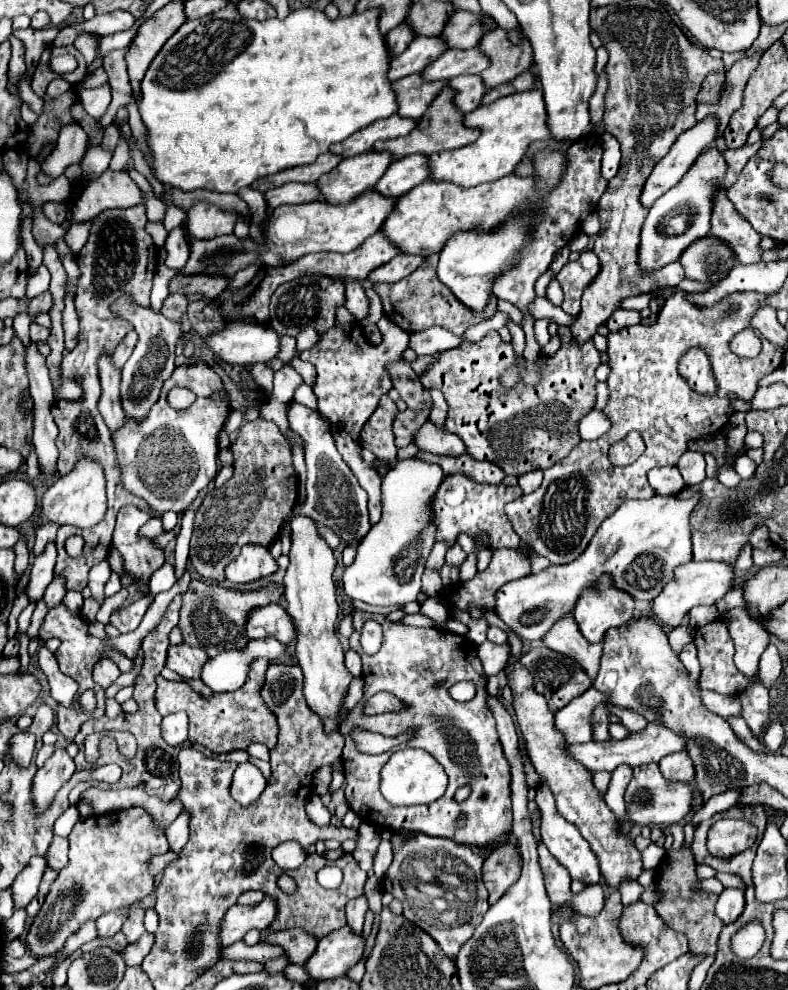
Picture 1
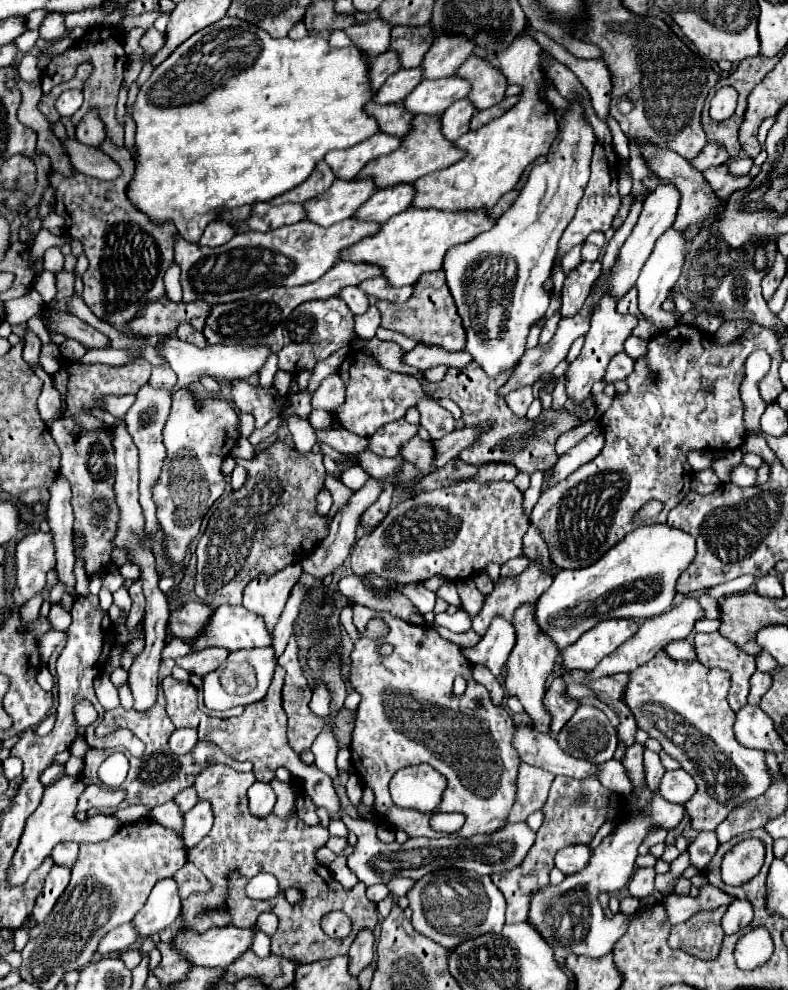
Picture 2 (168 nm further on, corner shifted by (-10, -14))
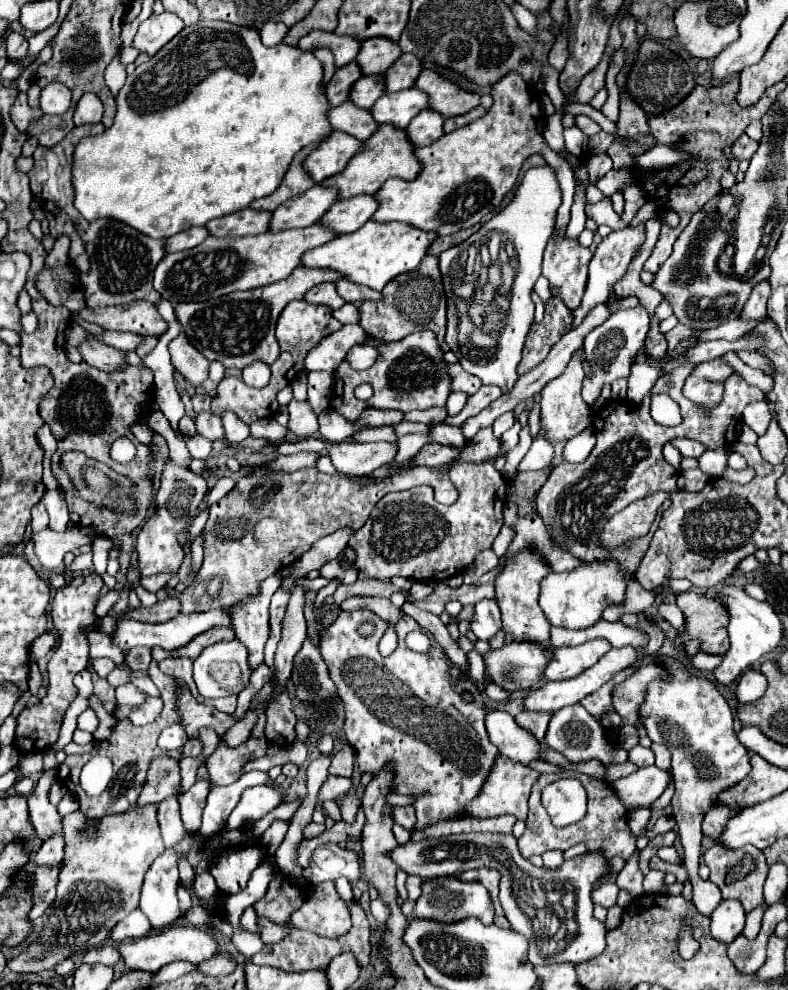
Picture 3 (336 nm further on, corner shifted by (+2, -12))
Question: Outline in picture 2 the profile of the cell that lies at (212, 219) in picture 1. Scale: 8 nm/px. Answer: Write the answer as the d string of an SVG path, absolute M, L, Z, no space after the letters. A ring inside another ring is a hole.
M218 220L206 226L198 244L200 246L220 246L220 244L226 244L234 234L236 230L230 224L226 224L224 220Z

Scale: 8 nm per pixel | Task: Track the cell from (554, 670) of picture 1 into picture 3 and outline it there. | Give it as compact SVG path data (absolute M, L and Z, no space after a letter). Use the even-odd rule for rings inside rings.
M524 710L516 716L516 722L522 728L528 728L528 732L532 732L538 740L544 740L550 716L552 716L550 712L528 712L528 710Z

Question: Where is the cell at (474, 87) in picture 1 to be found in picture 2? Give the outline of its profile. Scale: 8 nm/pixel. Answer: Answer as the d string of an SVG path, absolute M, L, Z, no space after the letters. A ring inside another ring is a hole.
M462 98L460 102L454 102L452 106L448 106L448 110L444 110L444 114L440 116L444 138L454 142L462 134L466 134L468 132L468 120L472 118L474 112L476 110L468 102L468 98Z

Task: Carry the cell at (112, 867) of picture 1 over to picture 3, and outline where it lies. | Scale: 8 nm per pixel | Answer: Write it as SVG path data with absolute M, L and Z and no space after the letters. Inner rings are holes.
M156 804L100 818L96 838L80 836L80 832L88 829L89 820L80 811L64 817L64 864L58 874L56 900L52 904L54 912L46 918L42 934L30 942L28 948L20 948L20 954L6 964L8 970L34 974L40 970L52 970L62 960L80 958L88 950L100 946L108 932L138 908L144 874L160 852L164 852L156 820ZM104 888L114 894L104 894Z

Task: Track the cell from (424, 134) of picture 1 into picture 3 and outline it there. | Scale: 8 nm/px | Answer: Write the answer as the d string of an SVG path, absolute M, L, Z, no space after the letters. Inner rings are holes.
M380 124L376 134L364 142L362 152L358 152L348 162L346 170L324 180L322 184L338 188L338 192L340 192L338 198L352 198L352 196L358 196L358 194L376 194L388 178L396 176L396 178L402 178L402 180L412 180L420 174L422 164L416 158L414 150L416 150L416 146L410 142L406 130L396 128L392 124Z

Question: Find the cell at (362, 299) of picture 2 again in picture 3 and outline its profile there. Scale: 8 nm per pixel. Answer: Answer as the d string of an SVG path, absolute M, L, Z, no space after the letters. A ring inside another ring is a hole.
M320 284L320 286L314 286L312 290L306 292L306 300L312 302L312 304L326 304L330 308L342 308L346 302L342 300L342 296L338 296L336 292L336 286L334 284Z

